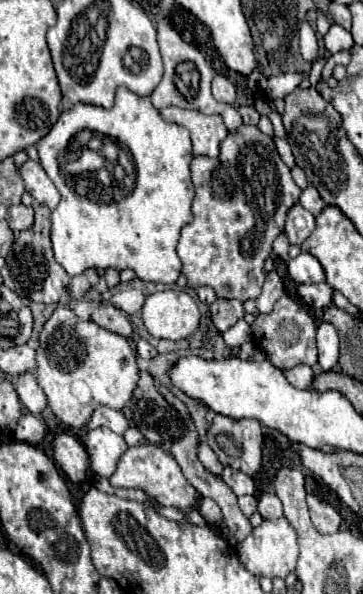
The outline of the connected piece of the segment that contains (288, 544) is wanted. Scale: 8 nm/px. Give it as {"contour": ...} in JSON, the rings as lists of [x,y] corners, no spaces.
{"contour":[[[287,518],[279,520],[263,520],[261,526],[253,528],[251,536],[247,536],[237,546],[237,556],[241,564],[255,576],[269,576],[269,578],[285,578],[291,570],[295,570],[297,558],[299,558],[299,544],[297,544],[297,532],[287,522]]]}

